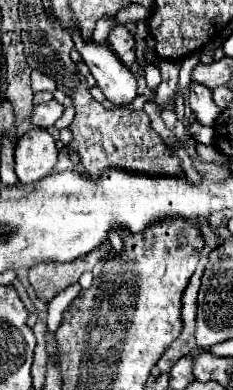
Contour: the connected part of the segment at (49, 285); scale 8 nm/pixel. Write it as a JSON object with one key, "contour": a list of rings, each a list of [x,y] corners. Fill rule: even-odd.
{"contour":[[[106,242],[106,246],[102,246],[100,250],[86,254],[83,258],[76,259],[76,262],[66,262],[66,264],[40,264],[40,266],[32,266],[32,270],[28,272],[30,284],[34,286],[36,294],[44,300],[50,302],[60,290],[64,290],[68,284],[78,282],[80,274],[86,270],[92,270],[96,266],[98,260],[102,260],[104,256],[108,256],[110,252],[110,244]]]}

